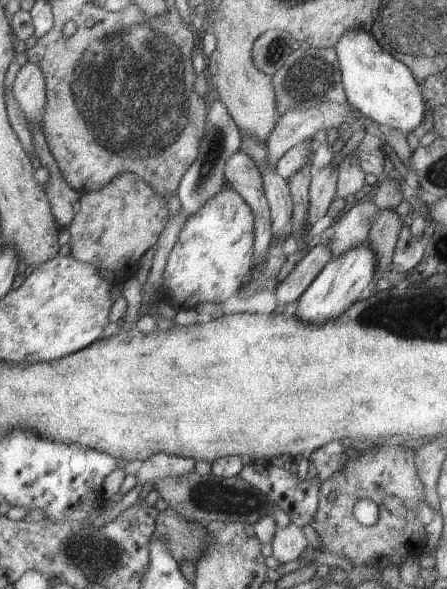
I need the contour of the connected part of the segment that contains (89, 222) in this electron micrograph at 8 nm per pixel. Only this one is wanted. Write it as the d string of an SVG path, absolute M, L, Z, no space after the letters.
M135 174L118 175L100 190L82 194L81 210L68 229L71 233L71 257L96 268L109 285L135 277L140 259L158 244L168 222L168 200L153 191Z

